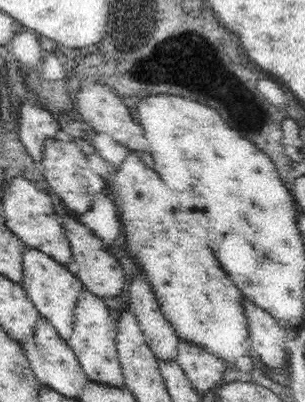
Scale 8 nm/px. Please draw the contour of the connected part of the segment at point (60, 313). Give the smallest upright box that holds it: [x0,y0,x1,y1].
[22,249,84,342]

